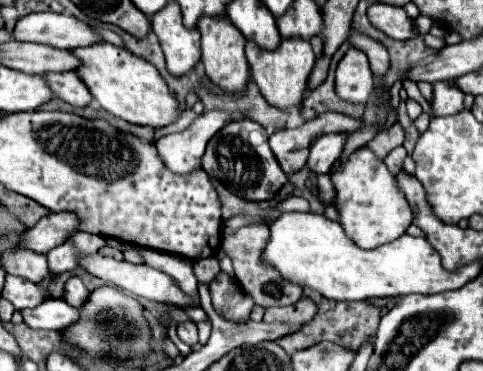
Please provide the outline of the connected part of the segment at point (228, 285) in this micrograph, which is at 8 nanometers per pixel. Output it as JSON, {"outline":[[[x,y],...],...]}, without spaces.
{"outline":[[[219,272],[215,280],[209,284],[209,292],[213,296],[213,306],[221,306],[219,314],[223,318],[235,320],[235,322],[245,322],[251,314],[253,300],[239,288],[237,280],[233,280],[229,274]]]}

